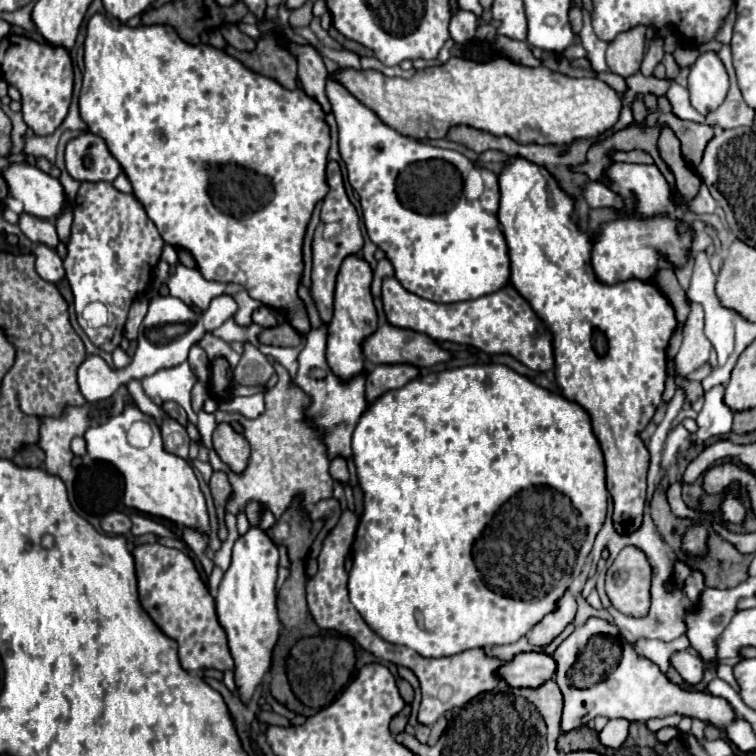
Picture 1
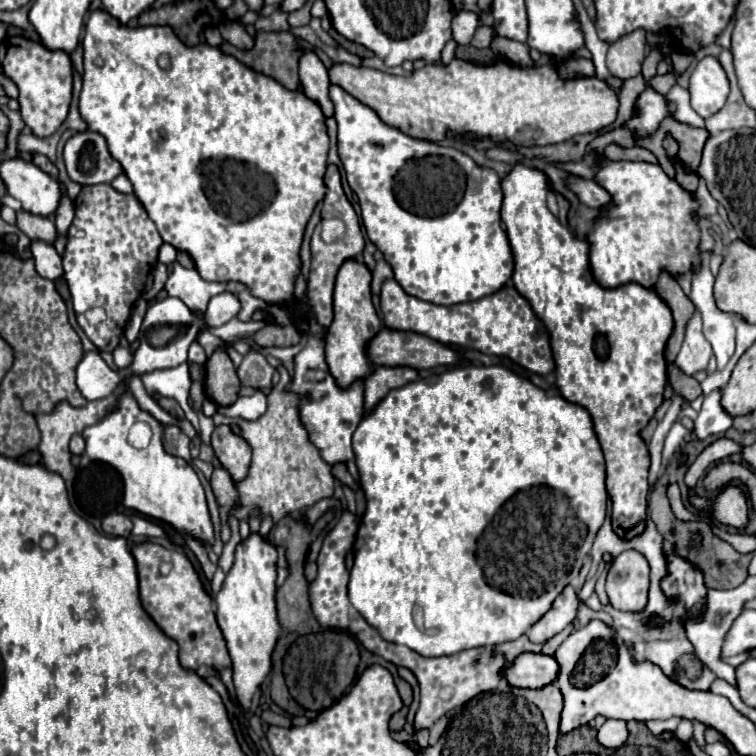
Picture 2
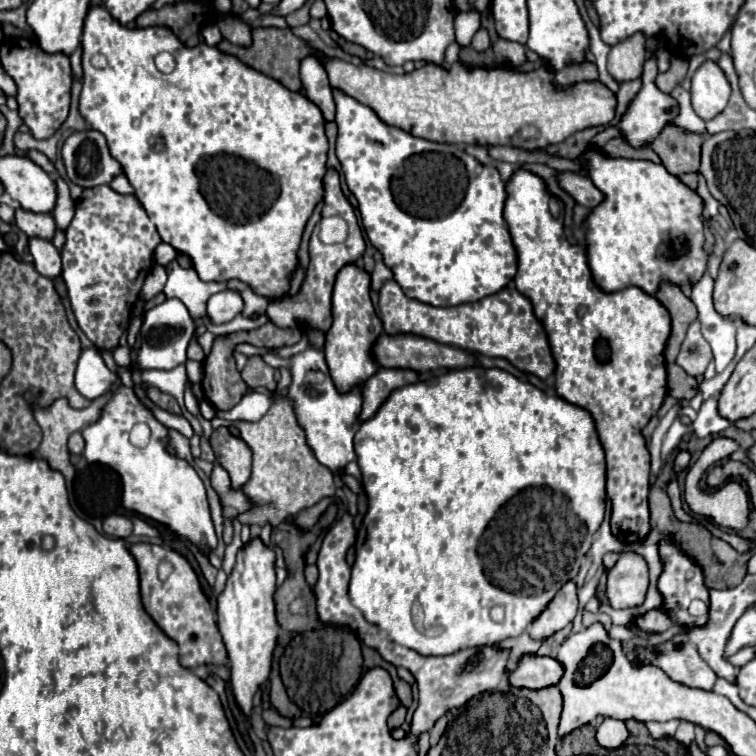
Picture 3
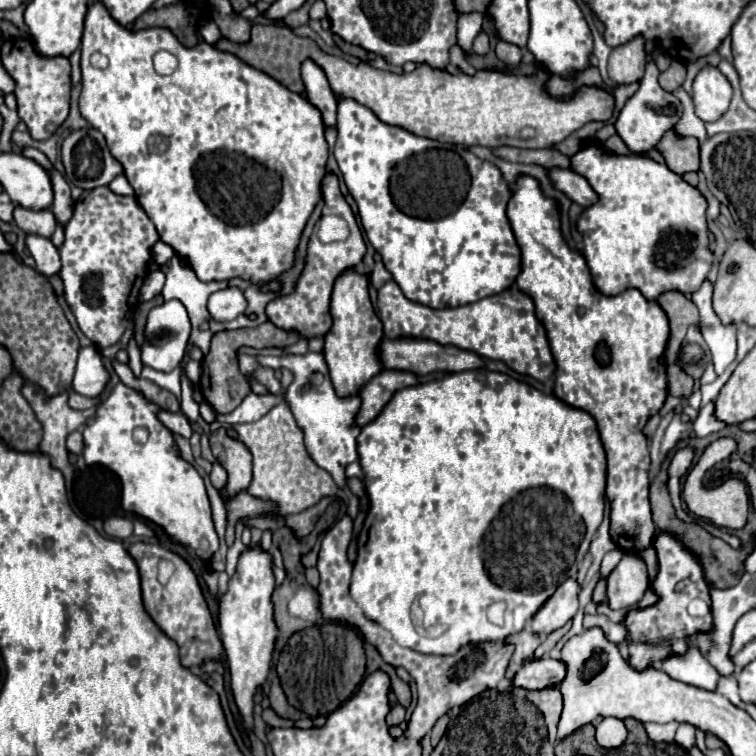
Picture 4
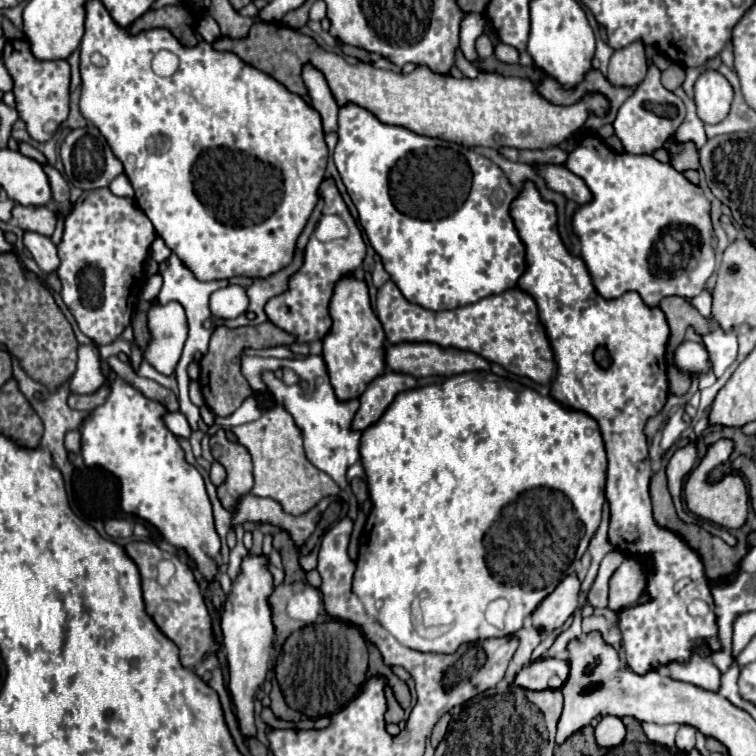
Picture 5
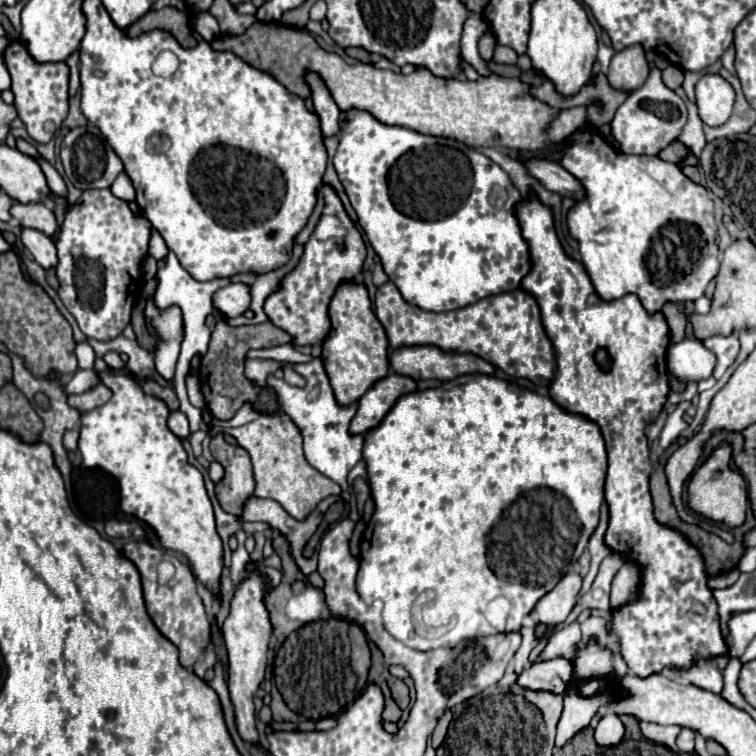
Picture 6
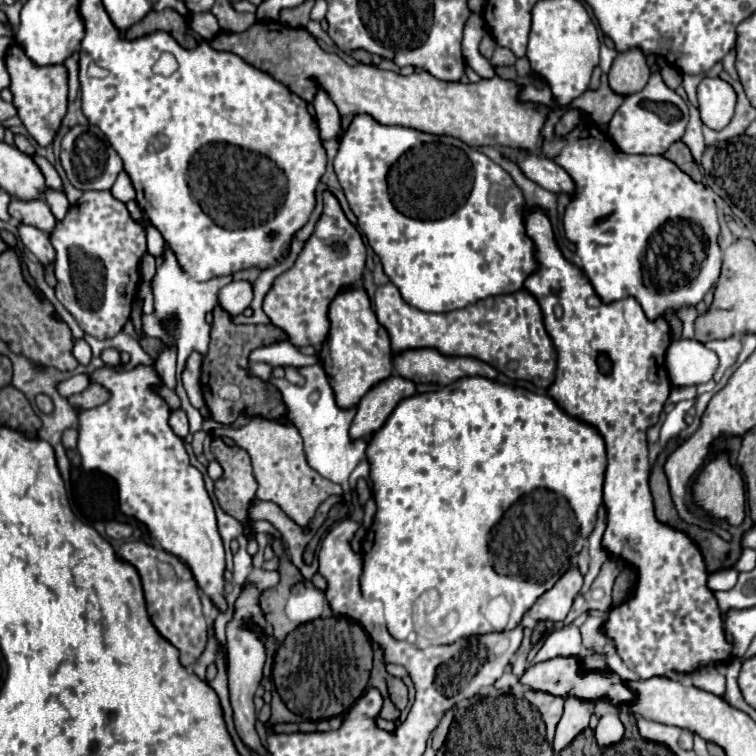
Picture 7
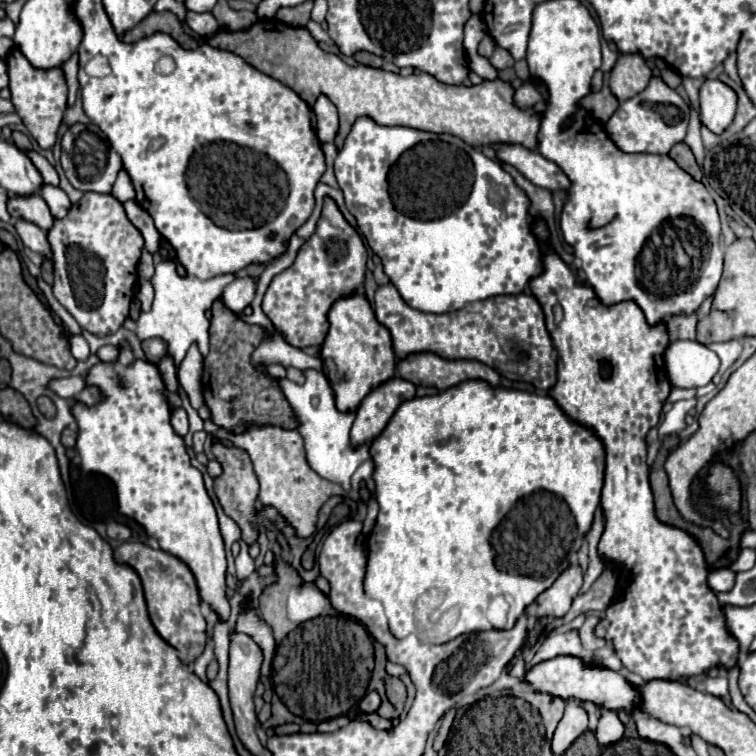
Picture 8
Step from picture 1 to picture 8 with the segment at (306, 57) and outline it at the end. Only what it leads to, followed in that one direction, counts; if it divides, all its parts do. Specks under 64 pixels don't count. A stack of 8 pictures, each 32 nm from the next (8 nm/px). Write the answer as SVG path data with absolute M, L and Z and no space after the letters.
M320 96L316 100L316 104L312 106L312 110L314 110L314 116L316 116L316 136L318 136L320 144L332 142L336 132L338 132L336 106L326 96Z

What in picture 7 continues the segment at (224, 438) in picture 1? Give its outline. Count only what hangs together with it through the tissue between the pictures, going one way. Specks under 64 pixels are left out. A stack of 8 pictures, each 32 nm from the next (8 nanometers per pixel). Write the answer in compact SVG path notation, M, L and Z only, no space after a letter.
M216 438L212 442L212 452L216 456L216 460L220 462L220 466L224 468L224 474L220 480L214 482L214 494L220 502L220 508L224 508L226 514L230 514L232 518L236 518L242 526L244 526L244 536L246 538L254 538L254 532L250 528L252 520L248 520L248 508L252 508L252 500L256 498L256 488L258 488L258 482L254 478L254 472L252 472L252 464L250 464L250 456L248 452L244 452L242 448L238 446L226 446L220 438Z

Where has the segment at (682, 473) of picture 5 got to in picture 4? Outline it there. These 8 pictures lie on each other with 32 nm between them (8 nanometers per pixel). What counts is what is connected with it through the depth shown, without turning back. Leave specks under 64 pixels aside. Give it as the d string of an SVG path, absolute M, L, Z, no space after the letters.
M690 446L686 448L680 448L672 462L670 462L670 468L668 468L668 490L670 490L670 496L672 496L672 502L674 502L674 508L676 508L676 516L684 522L692 522L693 515L684 512L682 508L682 502L680 502L680 478L692 468L692 462L694 462L694 450Z

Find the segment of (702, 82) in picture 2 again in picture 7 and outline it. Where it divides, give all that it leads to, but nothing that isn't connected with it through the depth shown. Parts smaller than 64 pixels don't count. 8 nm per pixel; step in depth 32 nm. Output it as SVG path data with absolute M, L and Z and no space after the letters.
M704 78L698 86L698 110L702 122L712 130L722 130L734 116L736 92L720 78Z

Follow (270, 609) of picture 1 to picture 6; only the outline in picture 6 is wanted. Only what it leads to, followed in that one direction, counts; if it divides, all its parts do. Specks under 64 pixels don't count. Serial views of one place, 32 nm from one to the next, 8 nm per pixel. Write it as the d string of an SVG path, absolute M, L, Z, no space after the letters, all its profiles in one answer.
M250 562L250 576L238 586L236 596L232 600L230 616L224 622L224 642L228 650L228 688L230 688L230 700L234 704L236 714L236 728L244 742L258 744L258 732L256 732L256 712L254 712L254 694L264 680L264 668L268 658L268 642L272 636L272 624L268 620L268 612L264 608L264 592L268 590L264 586L264 580L254 574L254 564Z

